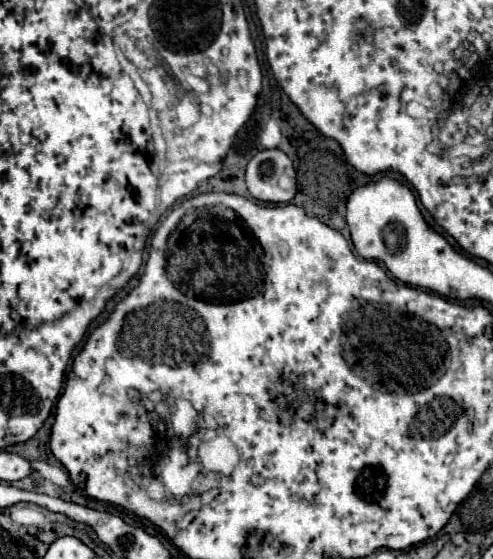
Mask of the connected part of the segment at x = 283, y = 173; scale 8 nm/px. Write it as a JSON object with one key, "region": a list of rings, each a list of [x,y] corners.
{"region":[[[278,148],[258,152],[246,166],[246,184],[254,198],[272,204],[288,204],[296,194],[292,160]]]}

